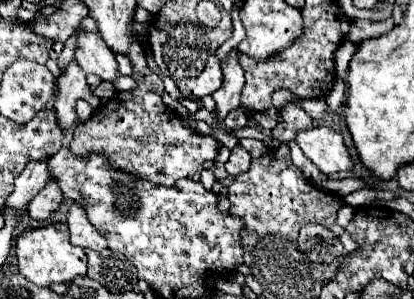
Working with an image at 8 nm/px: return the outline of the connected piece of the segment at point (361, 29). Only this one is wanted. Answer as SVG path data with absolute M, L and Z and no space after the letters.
M352 20L352 28L348 34L350 42L360 44L362 40L376 38L382 34L388 34L392 28L392 20L380 20L380 22L370 22L370 20Z

